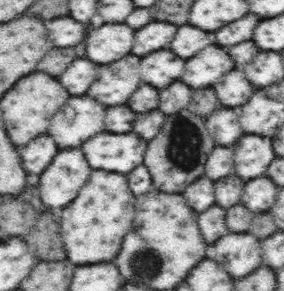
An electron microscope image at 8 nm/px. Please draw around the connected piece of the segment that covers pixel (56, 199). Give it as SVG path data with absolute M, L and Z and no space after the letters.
M80 148L62 150L56 154L52 164L40 176L40 196L50 208L62 208L72 202L78 190L86 184L90 166Z

